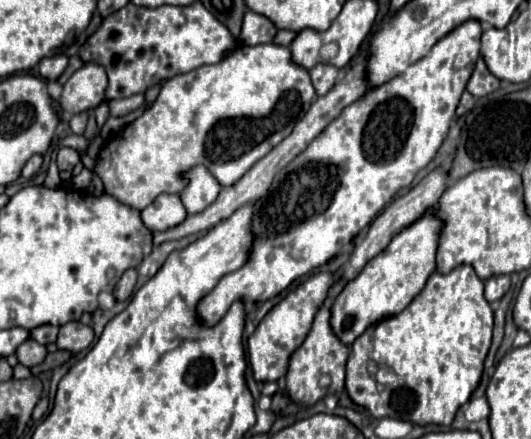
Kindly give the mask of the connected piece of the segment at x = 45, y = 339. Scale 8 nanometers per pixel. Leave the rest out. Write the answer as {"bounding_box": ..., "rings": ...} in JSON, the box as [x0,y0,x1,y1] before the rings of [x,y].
{"bounding_box":[30,324,60,344],"rings":[[[46,324],[46,326],[40,326],[40,328],[30,330],[30,338],[34,338],[34,340],[40,342],[40,344],[50,344],[50,342],[56,342],[58,330],[60,330],[58,326],[50,326],[50,324]]]}

